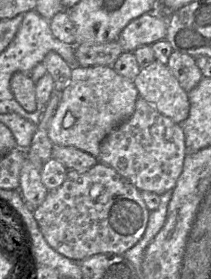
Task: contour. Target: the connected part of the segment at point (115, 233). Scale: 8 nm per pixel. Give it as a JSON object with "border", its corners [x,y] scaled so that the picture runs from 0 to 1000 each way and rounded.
{"border":[[[460,581],[455,591],[431,599],[403,616],[365,616],[355,609],[322,609],[303,652],[265,677],[232,681],[204,728],[156,753],[156,771],[180,799],[180,810],[218,857],[223,871],[261,900],[289,914],[374,939],[412,921],[455,910],[545,910],[578,914],[592,900],[626,889],[678,846],[706,778],[706,753],[697,749],[682,720],[673,717],[664,685],[626,663],[607,645],[564,627],[536,602],[488,584]]]}

